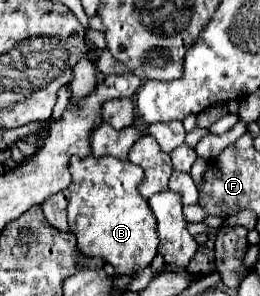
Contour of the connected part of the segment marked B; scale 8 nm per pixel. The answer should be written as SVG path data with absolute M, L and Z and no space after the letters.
M84 157L70 161L72 183L68 203L68 225L76 237L80 253L100 257L110 263L116 273L130 275L136 269L150 265L158 251L156 219L148 207L148 201L138 191L144 171L130 161L116 157Z

